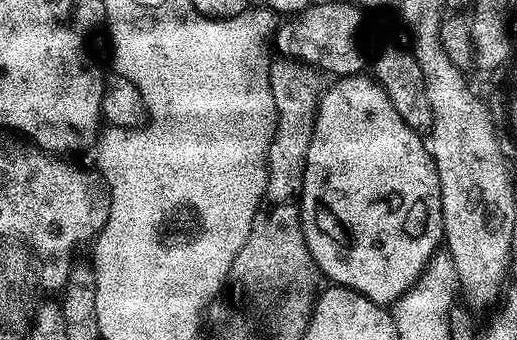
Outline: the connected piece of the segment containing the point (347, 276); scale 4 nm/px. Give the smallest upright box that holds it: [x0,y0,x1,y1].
[301,76,445,304]

